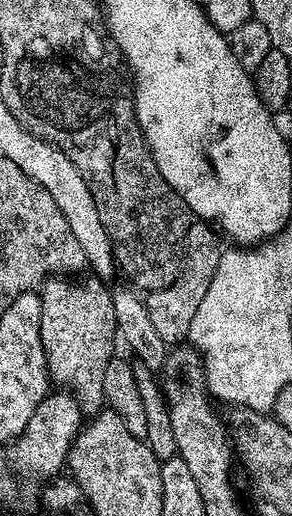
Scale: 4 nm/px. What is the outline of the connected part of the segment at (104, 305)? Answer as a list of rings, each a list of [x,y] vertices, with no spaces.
[[[52,277],[43,282],[37,294],[41,300],[41,345],[49,361],[55,359],[99,359],[106,361],[116,354],[117,328],[108,284],[98,277]]]

